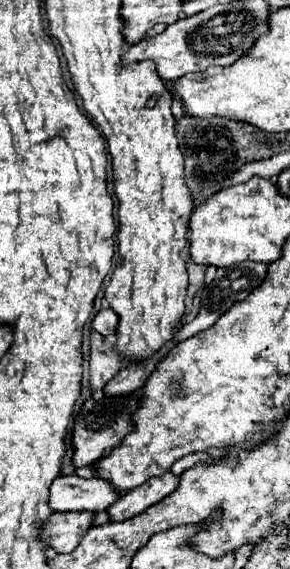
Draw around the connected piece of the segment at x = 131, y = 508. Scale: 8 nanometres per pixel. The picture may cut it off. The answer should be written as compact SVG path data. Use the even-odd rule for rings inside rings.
M167 471L161 477L149 479L135 491L125 493L117 503L113 503L113 507L109 507L111 521L125 521L125 519L131 519L131 517L143 513L147 507L151 507L151 505L159 503L161 499L165 499L167 495L171 495L177 489L177 485L179 485L179 477L173 475L171 471Z

